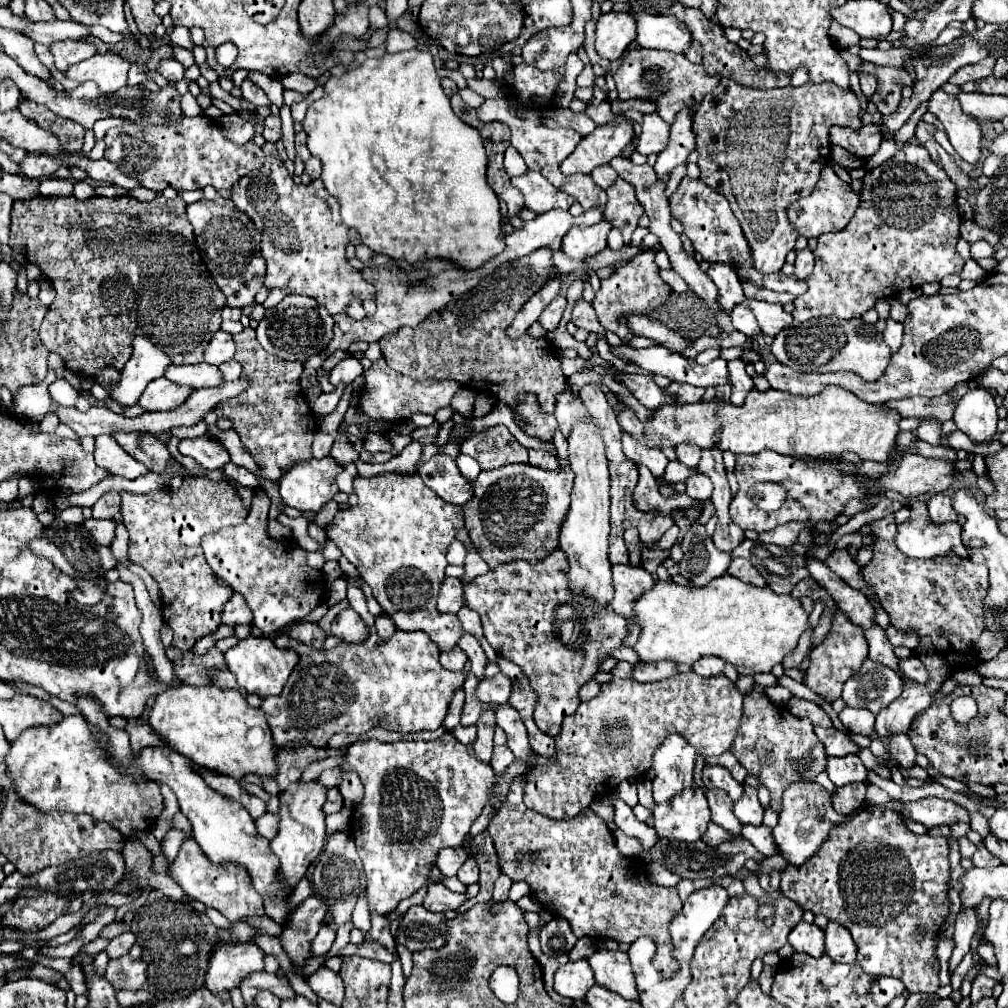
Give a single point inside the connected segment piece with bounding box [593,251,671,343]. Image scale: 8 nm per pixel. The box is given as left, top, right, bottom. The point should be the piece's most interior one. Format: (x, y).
(636, 288)

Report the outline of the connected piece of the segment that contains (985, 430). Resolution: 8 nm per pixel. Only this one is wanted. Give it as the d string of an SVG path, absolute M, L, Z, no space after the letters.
M971 389L959 399L953 421L973 443L981 445L997 433L997 405L985 389Z

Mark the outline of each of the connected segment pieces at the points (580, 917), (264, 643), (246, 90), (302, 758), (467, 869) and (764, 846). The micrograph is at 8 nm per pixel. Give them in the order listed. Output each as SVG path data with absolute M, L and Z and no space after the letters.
M517 777L517 779L511 783L509 795L507 795L507 799L505 799L501 811L497 813L497 817L493 817L493 821L489 823L489 829L487 829L487 831L491 833L491 839L493 839L493 843L495 843L495 849L497 849L497 855L499 855L501 871L503 871L507 877L511 877L513 881L525 881L525 883L529 883L531 891L537 895L537 899L543 903L543 907L545 907L547 911L553 911L553 917L559 915L559 917L567 919L567 921L573 925L573 933L575 933L577 937L609 937L609 939L615 939L617 943L633 943L633 941L637 941L637 937L643 937L643 935L645 935L645 937L653 939L655 945L657 945L657 953L655 953L655 957L653 957L653 963L655 963L657 971L663 973L663 975L675 973L677 963L675 963L673 957L671 957L673 943L671 943L667 925L669 925L669 921L681 911L681 899L679 899L679 895L677 895L677 889L667 889L667 887L659 887L659 885L651 883L649 877L647 877L645 866L641 865L639 867L639 863L633 863L633 861L638 860L638 858L633 860L629 859L629 857L625 857L625 855L621 855L619 849L615 847L615 837L613 837L613 833L607 829L605 821L603 821L599 815L595 815L591 809L585 809L585 811L581 811L577 817L565 819L565 821L553 821L553 819L545 817L545 815L539 815L537 811L531 811L531 809L525 807L525 803L523 803L523 777Z
M269 637L243 639L243 641L239 641L237 647L229 649L225 653L225 659L227 659L229 671L237 677L237 683L241 687L245 687L249 693L255 693L263 699L269 695L279 695L285 681L289 679L291 671L299 663L299 655L293 649L279 649L273 645L273 641Z
M245 79L243 85L241 85L241 89L243 89L243 99L249 99L255 105L269 105L271 103L267 99L267 95L263 93L263 89L259 89L251 79Z
M285 745L277 751L277 785L279 789L287 789L289 783L295 783L301 773L305 771L305 767L317 759L325 759L325 757L331 757L331 755L345 755L347 753L347 747L345 749L329 749L329 747L321 747L321 749L315 749L313 745L299 745L299 747L291 747L291 745Z
M471 855L471 857L467 859L467 863L465 863L465 865L459 869L457 877L459 877L459 881L461 881L463 885L477 883L477 879L479 879L479 867L477 867L477 863L475 863L473 855Z
M745 825L741 835L745 839L749 839L755 845L755 849L761 851L765 857L771 857L773 853L777 853L777 845L773 841L773 835L771 835L771 829L769 827L765 827L765 825L759 825L759 827Z

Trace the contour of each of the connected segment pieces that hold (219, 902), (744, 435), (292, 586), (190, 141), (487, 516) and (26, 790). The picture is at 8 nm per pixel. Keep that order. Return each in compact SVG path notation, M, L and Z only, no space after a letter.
M185 839L177 859L171 865L169 873L181 887L183 891L193 897L195 901L205 903L207 907L217 909L221 915L225 915L229 921L241 921L249 917L261 917L265 915L263 909L263 899L261 895L253 889L251 877L247 869L241 869L241 865L213 865L201 847L197 845L195 839Z
M827 385L821 393L813 397L795 397L785 391L753 389L745 405L735 407L725 403L717 407L711 403L691 403L691 405L663 405L655 411L655 419L647 423L645 433L655 443L663 437L671 439L673 445L693 439L699 447L707 449L713 445L713 435L721 427L721 449L731 449L737 453L759 453L761 449L773 449L781 455L793 457L841 457L843 451L853 451L867 461L887 461L891 449L897 443L901 415L895 409L885 409L883 405L871 405L861 401L851 391Z
M261 489L255 493L249 517L237 527L205 535L201 547L215 575L245 597L253 611L253 625L265 635L273 635L307 617L323 601L327 579L323 571L307 565L307 551L295 545L293 539L277 541L269 537L269 497Z
M185 117L185 121L173 127L135 127L135 133L119 133L109 129L105 135L105 159L117 163L123 173L135 177L143 187L163 191L173 187L175 191L193 191L213 185L225 199L231 197L231 187L251 171L261 169L265 157L263 149L253 141L235 145L221 135L219 125L209 117Z
M515 463L515 465L505 465L503 469L481 471L477 479L469 481L469 485L473 487L473 499L463 505L465 529L469 531L473 547L489 567L517 559L537 563L559 547L559 523L567 515L571 501L569 499L573 485L571 471L545 471L533 465Z
M81 715L65 717L53 727L27 729L11 743L7 757L9 777L19 787L19 795L45 813L87 813L97 821L111 823L123 837L149 831L155 823L153 819L163 811L159 785L155 781L145 781L145 777L137 777L137 773L129 773L129 769L109 765L109 757L105 757L101 749L105 749L105 737L97 743Z

